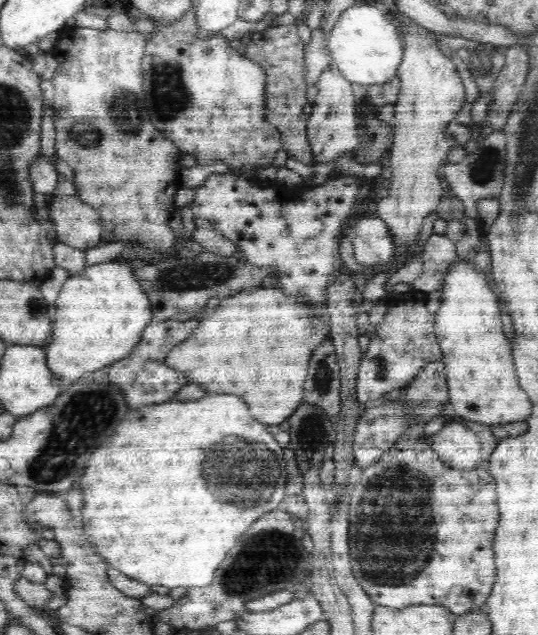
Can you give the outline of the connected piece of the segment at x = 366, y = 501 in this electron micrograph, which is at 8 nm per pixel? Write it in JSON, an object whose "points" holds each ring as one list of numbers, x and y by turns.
{"points":[[428,438,425,439,398,439,394,447,390,447,376,463,365,467,359,483,352,485,348,491,351,497,348,503,349,517,349,552,351,570,358,580,360,587,370,596,375,605,389,607,390,609,402,609,412,605,442,605,455,617,474,611,476,607,482,607,492,591,497,574,497,567,492,549,492,539,498,527,499,507,495,490,495,479,490,475,485,465,481,464,476,469,458,469,450,467,448,463,440,460,437,453,431,448]]}

